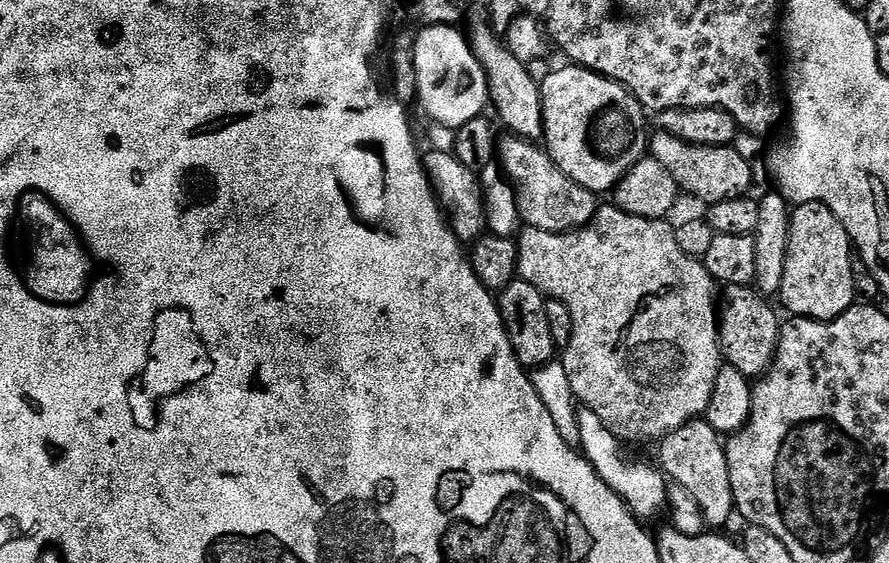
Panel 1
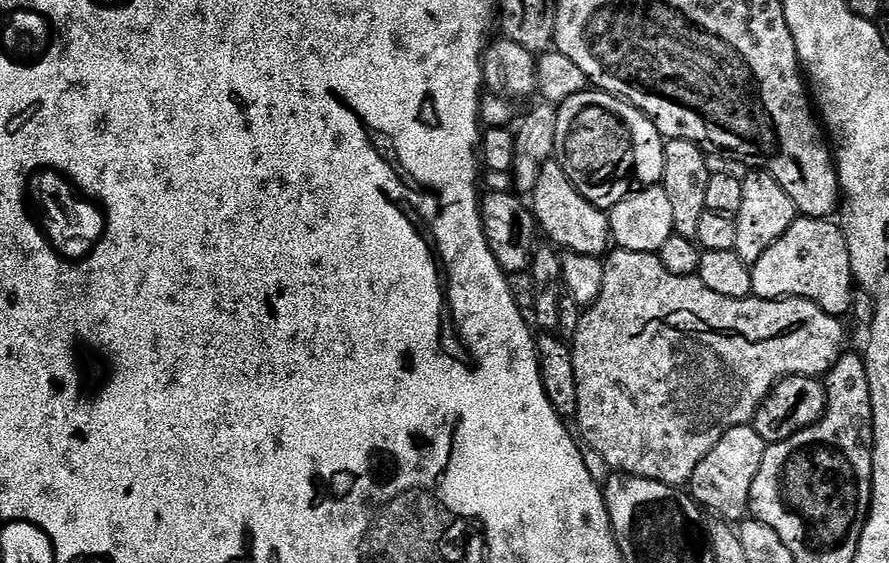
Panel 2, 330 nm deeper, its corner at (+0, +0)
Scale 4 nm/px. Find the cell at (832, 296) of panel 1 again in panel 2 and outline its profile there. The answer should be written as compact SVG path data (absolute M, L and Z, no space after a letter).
M798 218L794 221L790 230L786 230L786 234L782 234L782 238L778 238L778 242L774 242L774 246L770 246L770 250L766 250L766 254L762 254L762 258L758 258L758 262L751 265L752 295L757 296L759 300L782 300L785 298L809 300L822 310L826 310L826 314L837 318L844 318L844 315L847 317L852 311L854 291L852 263L843 227L839 223L832 223L831 219Z

